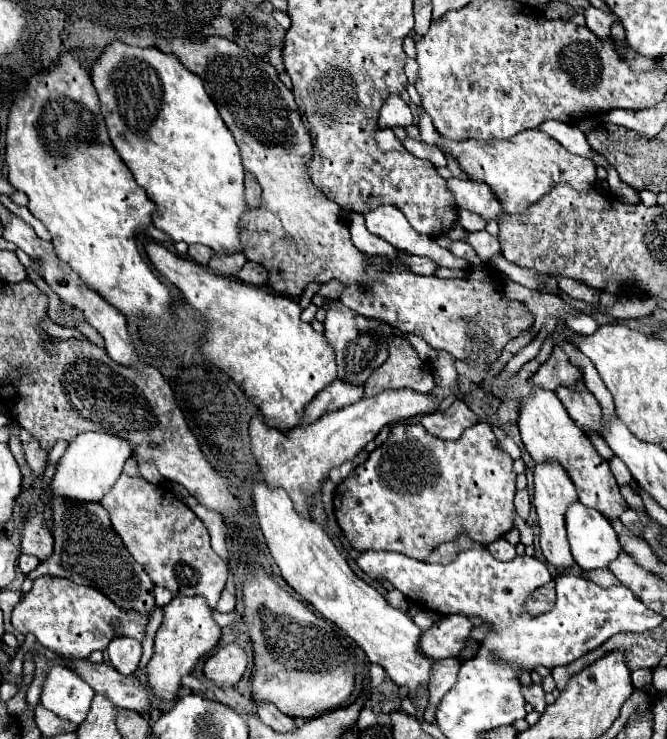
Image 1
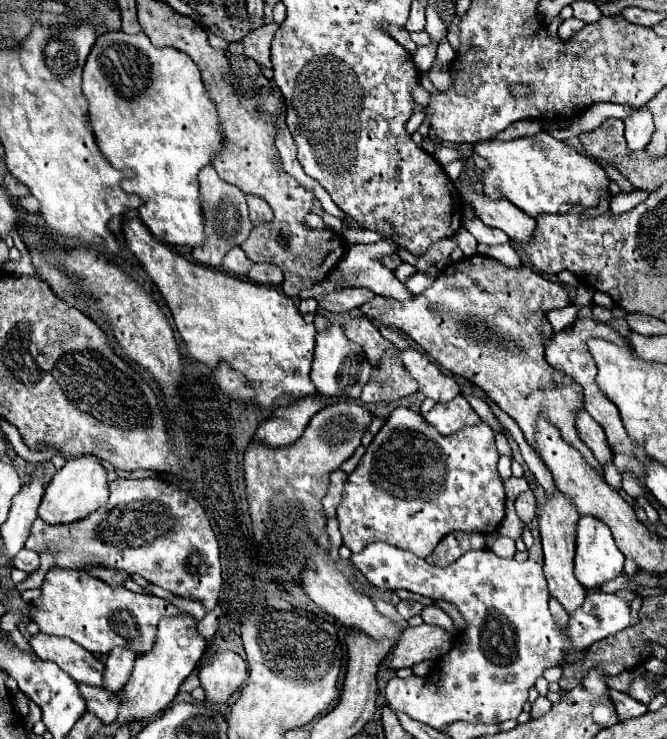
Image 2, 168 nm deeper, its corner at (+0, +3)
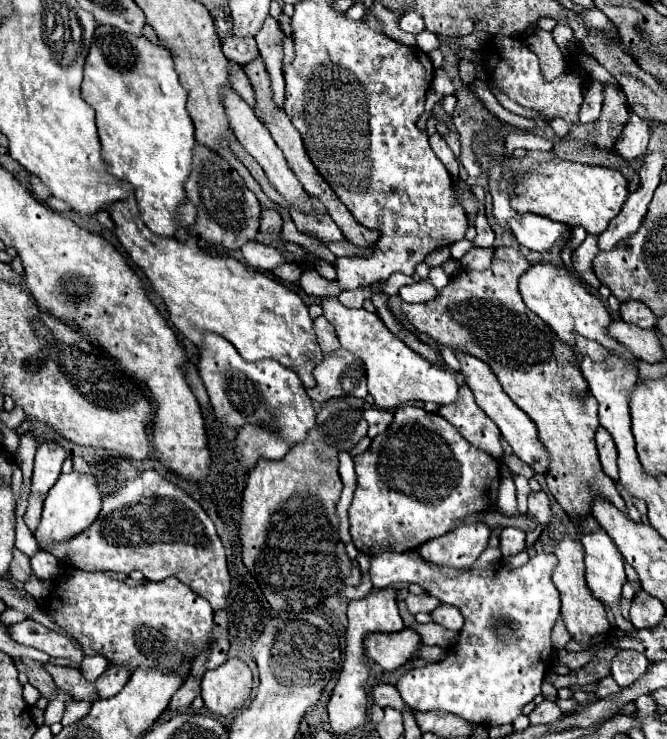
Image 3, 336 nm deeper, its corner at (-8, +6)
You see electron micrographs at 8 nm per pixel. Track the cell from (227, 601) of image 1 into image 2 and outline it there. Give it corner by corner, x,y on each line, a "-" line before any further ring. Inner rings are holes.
216,607
216,609
212,609
212,611
198,623
198,631
204,635
204,639
206,639
208,643
210,643
210,639
214,637
214,633
216,633
216,629
218,629
220,617
222,617
222,609

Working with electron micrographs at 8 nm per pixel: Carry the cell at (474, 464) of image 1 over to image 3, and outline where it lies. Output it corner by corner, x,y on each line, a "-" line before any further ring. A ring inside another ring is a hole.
400,406
394,412
394,422
390,428
376,436
364,454
354,458
354,466
358,486
348,510
350,534
354,546
366,556
374,556
384,550
416,550
420,544
450,532
454,524
466,516
492,510
496,506
496,484
500,478
498,462
470,446
440,414
430,414
418,406

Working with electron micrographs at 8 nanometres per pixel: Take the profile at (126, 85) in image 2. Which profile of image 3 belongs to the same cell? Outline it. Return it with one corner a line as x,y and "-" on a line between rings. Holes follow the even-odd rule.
98,26
94,30
92,46
84,64
84,80
80,88
82,98
94,108
98,136
102,144
102,160
106,170
132,184
138,212
142,222
158,236
174,236
176,222
174,212
180,202
186,198
184,182
188,172
192,170
192,148
194,140
194,124
186,112
186,94
178,82
172,54
146,40
144,36
132,36
128,32
120,32
112,26

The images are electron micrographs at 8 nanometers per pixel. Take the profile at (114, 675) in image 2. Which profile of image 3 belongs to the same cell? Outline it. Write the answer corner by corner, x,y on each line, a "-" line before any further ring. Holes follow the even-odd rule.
110,664
108,670
96,680
96,692
98,692
98,696
100,698
112,698
112,696
116,696
124,688
128,678
130,678
130,672
124,666

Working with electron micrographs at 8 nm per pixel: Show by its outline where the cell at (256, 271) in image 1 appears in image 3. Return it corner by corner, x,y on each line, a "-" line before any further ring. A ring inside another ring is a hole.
288,262
288,264
280,264
280,268
272,270
274,276
278,276
280,280
284,282
290,282
290,284
296,284
300,280
300,274
302,274
302,268
296,264
296,262

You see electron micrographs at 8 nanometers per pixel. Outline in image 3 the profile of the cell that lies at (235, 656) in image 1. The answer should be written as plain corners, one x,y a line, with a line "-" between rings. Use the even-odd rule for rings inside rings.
238,658
228,660
202,678
202,700
214,716
230,716
240,710
252,692
252,672

